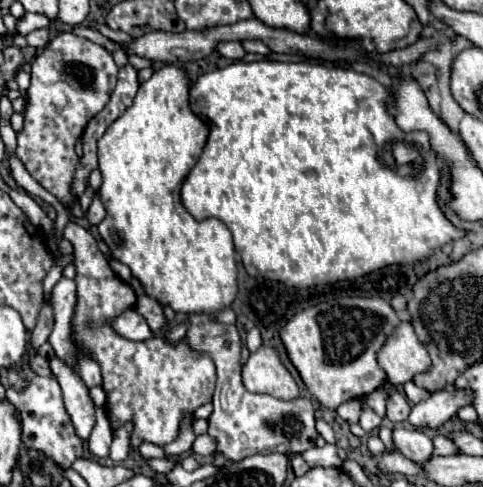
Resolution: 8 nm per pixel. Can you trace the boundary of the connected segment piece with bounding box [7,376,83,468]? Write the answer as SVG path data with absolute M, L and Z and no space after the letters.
M33 376L33 380L23 388L7 388L7 398L17 406L21 412L21 424L23 424L23 444L27 448L37 448L49 458L53 458L63 468L69 468L73 460L83 456L83 440L77 436L73 422L69 420L69 414L63 406L63 392L55 378L43 378Z

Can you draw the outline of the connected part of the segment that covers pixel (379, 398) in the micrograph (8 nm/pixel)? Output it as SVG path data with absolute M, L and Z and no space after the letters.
M377 390L377 392L371 392L369 396L363 398L363 402L373 408L381 418L385 418L385 412L387 412L387 400L389 400L389 392L387 390Z

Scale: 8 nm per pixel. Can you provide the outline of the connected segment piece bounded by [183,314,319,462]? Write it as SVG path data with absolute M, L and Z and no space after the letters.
M191 314L185 320L185 342L191 350L213 358L217 368L217 386L213 394L213 412L207 418L207 434L215 440L215 452L231 462L239 462L253 454L301 454L315 446L317 430L313 404L309 398L279 400L267 394L251 394L241 384L241 336L235 324L221 324L205 314Z

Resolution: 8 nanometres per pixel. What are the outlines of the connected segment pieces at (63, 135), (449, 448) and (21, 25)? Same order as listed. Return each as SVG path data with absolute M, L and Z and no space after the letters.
M61 32L49 40L43 52L33 60L31 68L31 86L27 88L25 104L25 128L17 136L17 158L25 164L29 174L39 184L71 184L73 168L77 168L79 156L75 154L75 142L81 136L85 124L105 108L117 82L117 64L113 56L99 44L79 38L73 32Z
M435 436L433 438L433 454L451 456L451 454L457 454L457 448L453 448L453 444L449 444L449 440L445 440L445 436Z
M23 14L21 18L19 18L19 22L17 22L17 32L19 34L23 34L23 36L27 36L29 32L33 32L33 30L39 30L39 28L47 28L51 22L49 22L49 18L45 18L45 16L41 16L41 14Z

